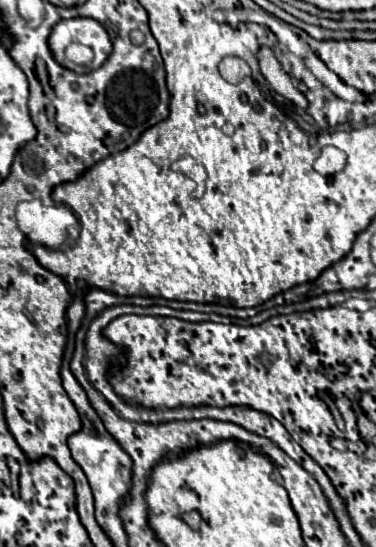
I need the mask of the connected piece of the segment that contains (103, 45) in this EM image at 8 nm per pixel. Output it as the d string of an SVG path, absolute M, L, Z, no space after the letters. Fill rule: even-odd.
M72 18L72 20L60 20L50 38L48 38L48 44L50 44L50 50L56 58L58 64L62 64L64 68L70 68L74 72L90 72L90 70L96 70L100 68L106 58L110 56L112 52L112 40L110 40L110 34L106 32L106 28L94 20L94 18ZM72 42L78 42L78 44L86 44L94 50L94 60L88 64L88 66L78 66L74 62L70 62L64 54L66 46L72 44Z

